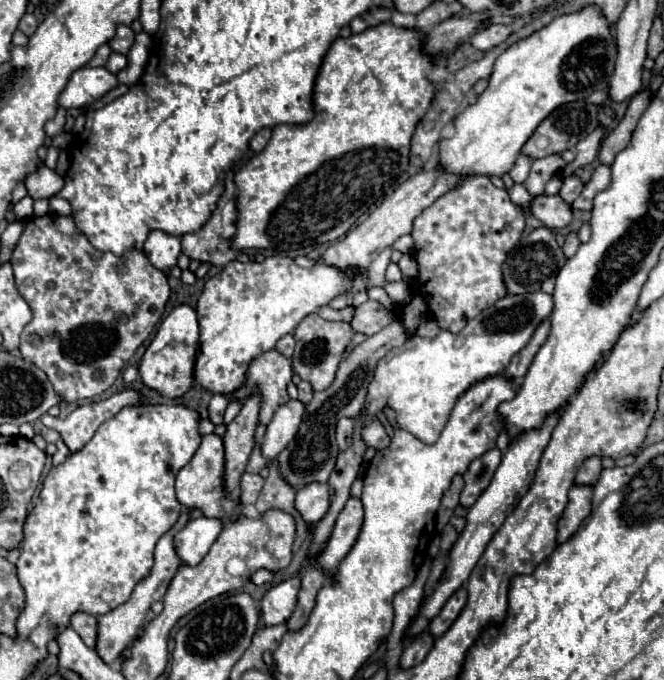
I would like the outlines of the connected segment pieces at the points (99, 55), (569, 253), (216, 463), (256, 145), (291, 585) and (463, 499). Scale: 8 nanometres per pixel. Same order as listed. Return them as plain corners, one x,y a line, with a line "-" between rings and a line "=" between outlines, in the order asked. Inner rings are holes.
102,45
102,47
96,51
94,59
92,59
88,65
90,65
90,67
105,66
106,61
108,61
108,57
110,57
110,53
112,53
112,49
110,49
108,45
=
568,233
568,235
566,235
566,243
562,245
564,257
566,257
566,259
574,257
574,253
578,251
578,245
580,245
580,241
578,241
578,235
576,235
576,233
=
204,435
202,443
198,447
198,451
194,453
194,457
190,459
190,463
186,467
182,467
176,475
176,497
184,507
192,507
192,509
200,509
204,511
208,517
220,517
224,523
234,521
240,515
240,501
230,501
226,491
224,491
224,483
222,483
222,475
224,475
224,445
222,439
218,435
=
266,127
266,129
260,129
260,131
250,139
250,149
256,151
256,153
262,151
262,149
266,147
266,143
270,141
270,133
272,133
272,131
270,131
268,127
=
292,575
290,579
284,579
272,589
268,589
262,597
260,625
272,627
272,625
286,623
296,607
298,589
300,589
300,575
=
490,449
488,453
484,453
482,457
474,459
468,467
468,471
464,473
464,489
460,493
460,505
462,507
470,507
474,505
474,501
480,497
480,493
486,489
486,485
490,483
496,467
500,465
500,457
502,453
498,449

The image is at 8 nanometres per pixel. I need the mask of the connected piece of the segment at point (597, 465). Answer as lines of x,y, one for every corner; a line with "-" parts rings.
588,457
576,473
576,483
578,485
594,485
600,477
600,471
602,471
600,459
598,457

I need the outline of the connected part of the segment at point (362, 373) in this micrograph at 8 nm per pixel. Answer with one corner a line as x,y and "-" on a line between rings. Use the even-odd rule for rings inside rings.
394,321
390,325
386,325
386,329
378,331
376,335
368,337
366,341
362,341
358,347
354,347
354,351
348,355
348,359
344,359
340,363
340,369
336,373
336,379
332,383
330,389
314,393
312,401
306,405
306,413
302,419
302,425
296,433
296,439
280,453
278,457
278,465
280,465
280,473
282,477
294,485
294,487
302,487
306,483
312,481
320,481
326,483
336,457
338,457
338,445
334,439
334,427
336,421
340,417
350,417
350,415
358,415
364,401
366,401
366,393
368,393
368,383
374,377
374,369
378,365
378,361
394,347
404,345
406,339
410,337
410,333
406,331
406,325
402,321
-
350,407
350,409
348,409

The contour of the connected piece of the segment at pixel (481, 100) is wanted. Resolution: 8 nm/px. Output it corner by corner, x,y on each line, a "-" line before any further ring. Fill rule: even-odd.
584,5
582,9
560,15
550,21
550,25
540,31
518,39
510,45
494,63
494,71
490,75
490,85
478,97
478,101
466,107
454,121
456,133
452,139
440,141
440,165
446,171
460,175
498,175
508,173
528,137
534,129
560,105
580,101
594,91
602,91
608,87
610,77
614,73
616,63
616,41
610,29
608,19
604,17
598,5

